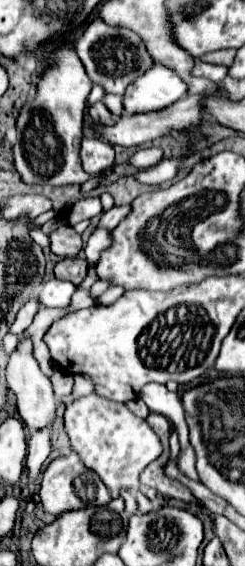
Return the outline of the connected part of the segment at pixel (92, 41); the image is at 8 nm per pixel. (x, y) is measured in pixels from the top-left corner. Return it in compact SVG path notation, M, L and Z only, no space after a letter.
M94 19L92 23L88 23L88 29L84 29L82 37L76 41L76 53L84 63L92 83L100 85L104 93L124 95L126 87L154 65L146 45L142 45L140 37L134 31L126 27L106 25L102 19Z

